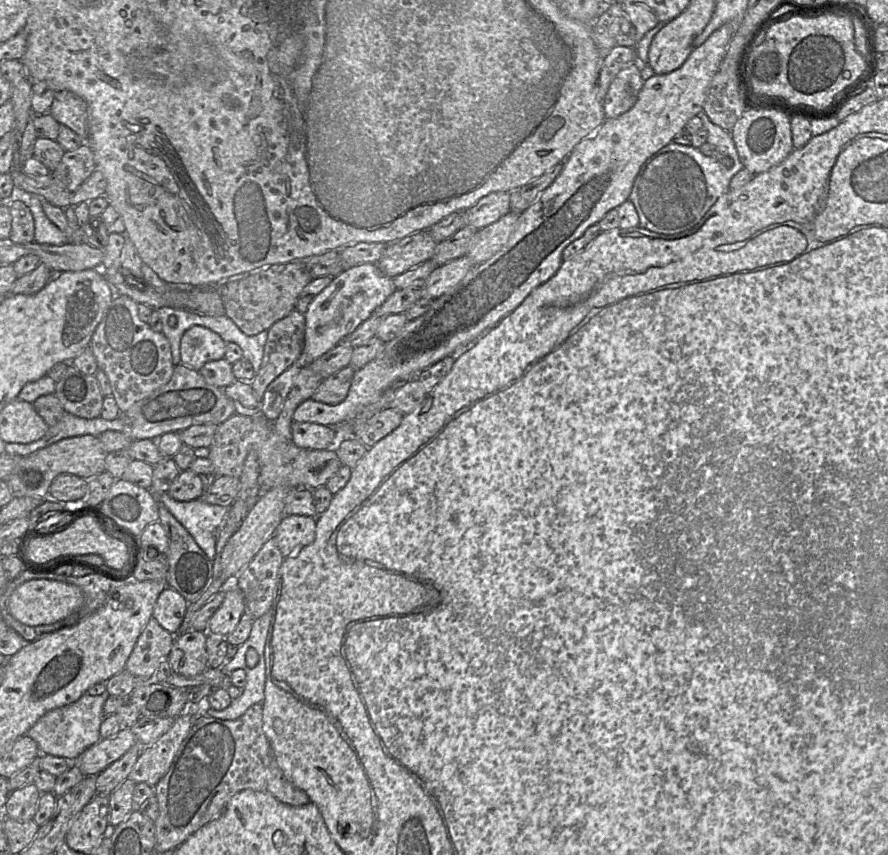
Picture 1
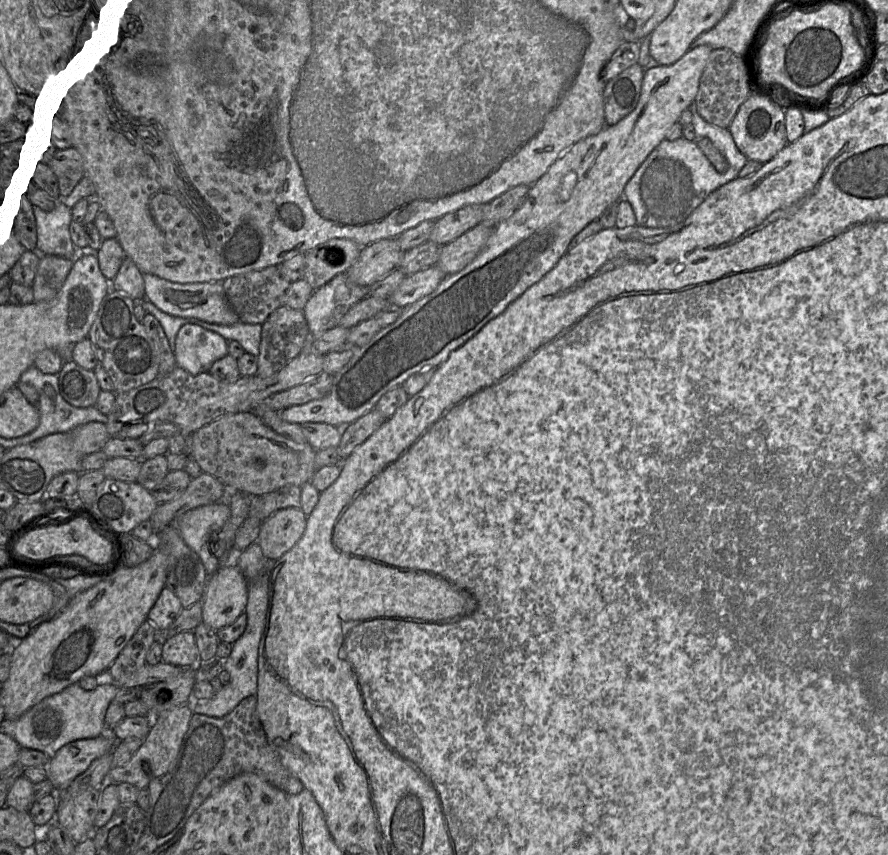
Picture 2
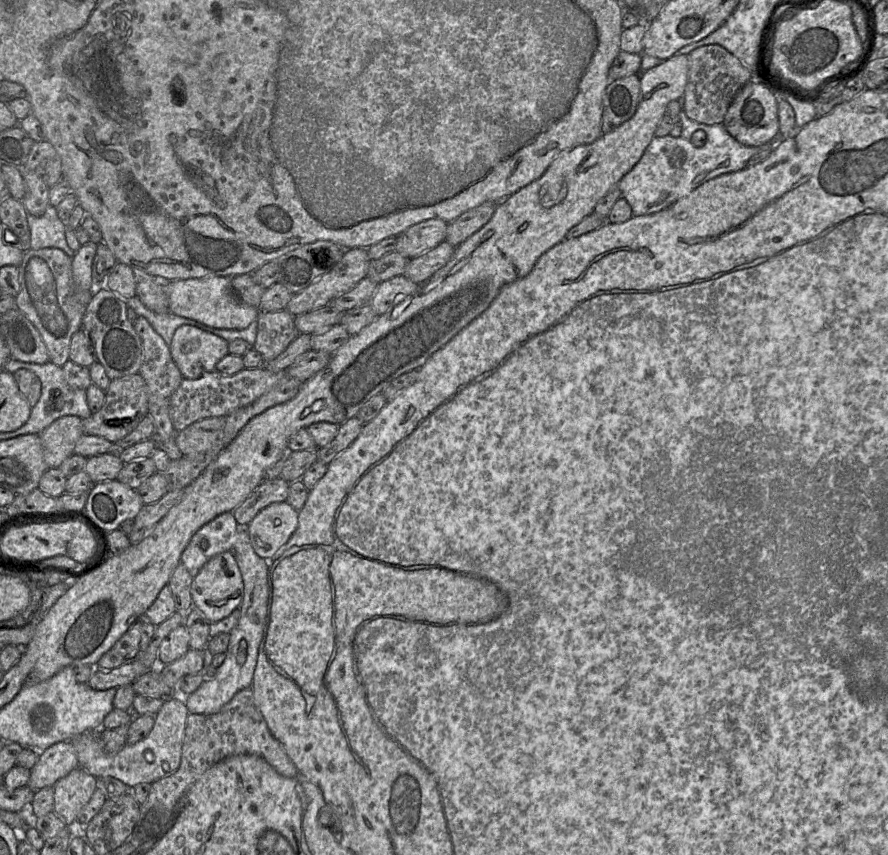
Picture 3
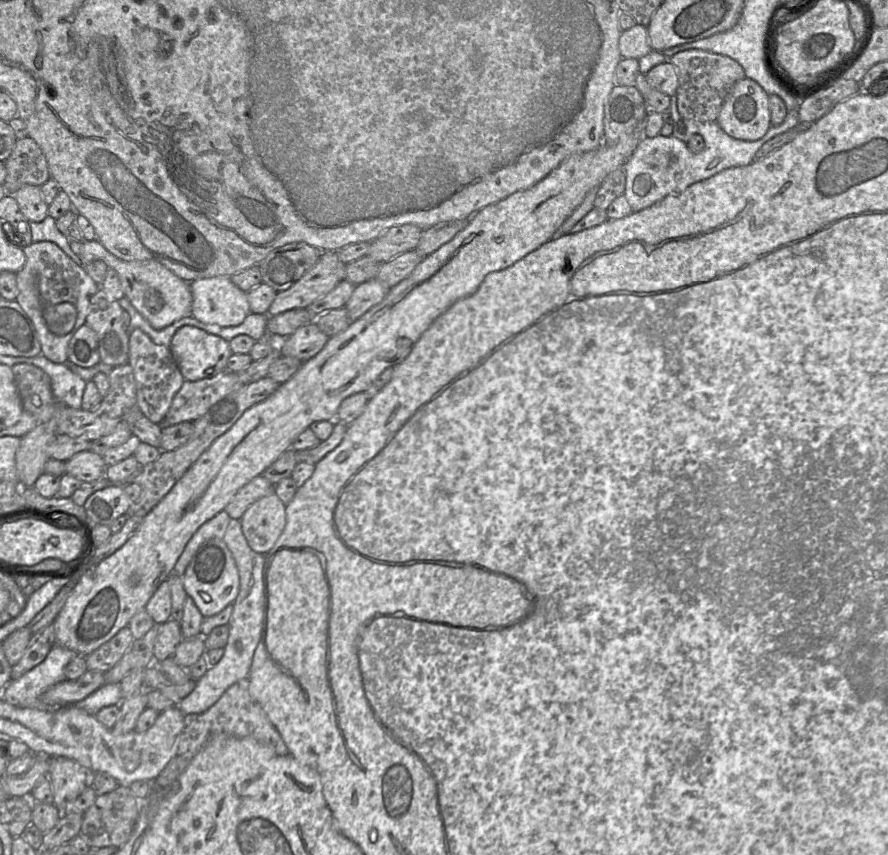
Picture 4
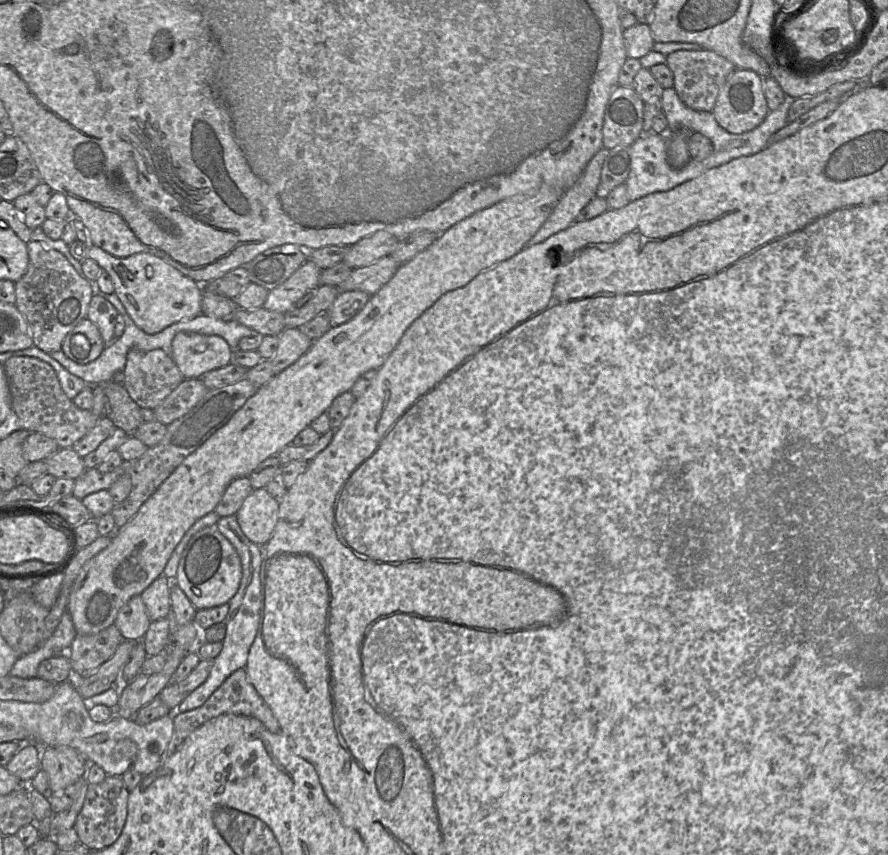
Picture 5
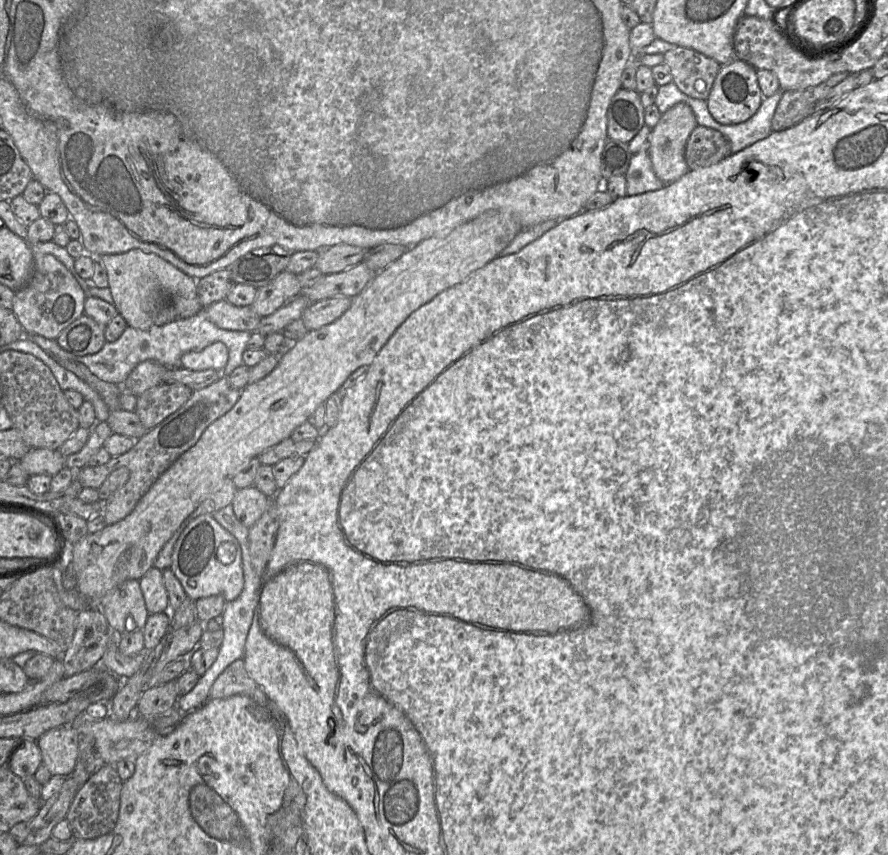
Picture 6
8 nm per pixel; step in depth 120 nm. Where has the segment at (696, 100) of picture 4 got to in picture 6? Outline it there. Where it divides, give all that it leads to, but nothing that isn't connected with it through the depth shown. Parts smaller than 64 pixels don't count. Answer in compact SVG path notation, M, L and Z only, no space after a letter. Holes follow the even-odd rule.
M677 46L663 55L678 89L691 98L707 101L721 65L687 47Z

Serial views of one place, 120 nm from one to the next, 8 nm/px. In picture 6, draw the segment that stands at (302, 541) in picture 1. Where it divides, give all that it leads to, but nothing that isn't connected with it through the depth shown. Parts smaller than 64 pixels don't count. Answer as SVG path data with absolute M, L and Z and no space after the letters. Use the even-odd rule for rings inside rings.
M251 486L237 490L232 506L237 519L249 528L268 509L271 502L271 498Z

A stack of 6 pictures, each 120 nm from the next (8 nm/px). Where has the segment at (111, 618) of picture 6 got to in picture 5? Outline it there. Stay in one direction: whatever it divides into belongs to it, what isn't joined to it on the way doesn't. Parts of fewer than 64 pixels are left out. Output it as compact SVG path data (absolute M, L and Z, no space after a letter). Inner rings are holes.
M135 595L119 610L114 625L127 640L142 641L150 623L141 595Z

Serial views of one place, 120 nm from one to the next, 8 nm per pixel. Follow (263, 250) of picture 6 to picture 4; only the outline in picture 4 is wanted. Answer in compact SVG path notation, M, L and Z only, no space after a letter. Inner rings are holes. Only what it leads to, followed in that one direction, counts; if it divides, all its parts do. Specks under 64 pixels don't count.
M293 242L271 251L259 264L262 282L276 292L289 289L318 261L321 250Z

